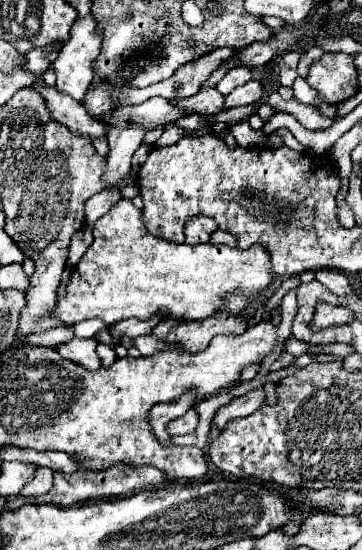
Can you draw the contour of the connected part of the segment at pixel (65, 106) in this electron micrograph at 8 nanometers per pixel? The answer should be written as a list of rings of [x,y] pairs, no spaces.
[[[38,78],[32,88],[40,90],[46,106],[50,106],[50,116],[66,128],[74,132],[84,132],[88,136],[102,136],[106,132],[106,126],[96,118],[88,116],[80,102],[74,102],[74,98],[66,98],[66,94],[58,94],[56,88],[50,90],[42,78]]]

